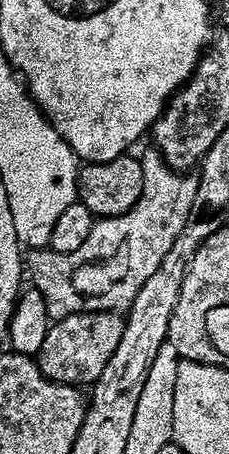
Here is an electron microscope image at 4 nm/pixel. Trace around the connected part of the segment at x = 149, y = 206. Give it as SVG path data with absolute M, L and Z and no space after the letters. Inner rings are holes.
M157 150L141 157L144 170L144 194L128 214L99 219L88 242L73 254L34 250L28 256L28 276L33 287L44 294L51 321L57 322L76 314L93 312L125 313L136 302L136 294L144 290L144 282L160 270L160 262L168 258L176 238L186 229L192 202L196 202L198 176L179 175L166 165Z

